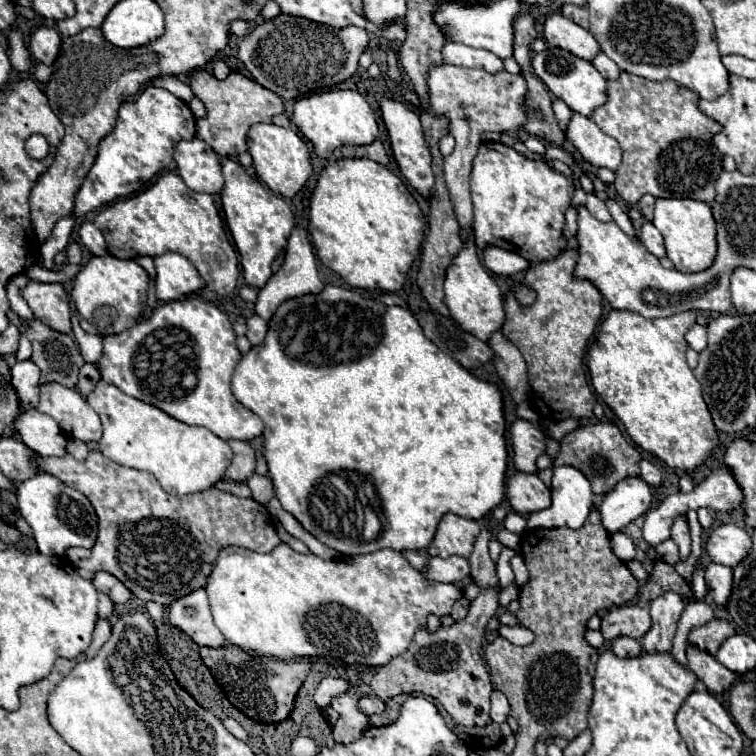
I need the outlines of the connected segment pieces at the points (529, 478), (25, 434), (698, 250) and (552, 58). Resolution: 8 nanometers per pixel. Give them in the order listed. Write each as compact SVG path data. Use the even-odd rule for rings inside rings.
M517 472L511 476L507 484L507 498L511 508L521 516L529 516L551 506L551 492L537 474Z
M39 410L21 412L15 418L15 430L21 442L41 458L67 454L65 434L61 434L61 428L53 418L49 418L47 414L41 414Z
M659 198L655 204L653 224L663 234L667 258L675 264L679 272L685 274L701 272L713 264L717 254L717 242L715 242L715 220L709 204L691 198Z
M547 48L545 52L539 52L533 56L533 70L535 74L547 84L547 88L563 100L573 112L581 116L591 116L591 112L607 102L607 80L595 70L591 62L585 62L567 50L561 48Z

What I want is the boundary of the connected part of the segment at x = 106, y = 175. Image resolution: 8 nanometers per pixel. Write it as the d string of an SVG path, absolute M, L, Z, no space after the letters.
M147 86L137 100L123 102L119 108L119 118L115 128L99 142L97 156L87 172L77 198L75 198L75 210L73 216L63 218L55 224L51 236L41 246L41 266L47 270L53 270L53 258L55 254L63 252L69 244L69 236L75 224L77 216L83 216L85 212L91 212L99 206L105 206L117 198L129 196L129 186L145 184L153 180L161 172L175 172L177 164L173 160L175 144L181 140L191 140L195 136L195 116L189 110L189 106L173 96L171 92L163 88Z

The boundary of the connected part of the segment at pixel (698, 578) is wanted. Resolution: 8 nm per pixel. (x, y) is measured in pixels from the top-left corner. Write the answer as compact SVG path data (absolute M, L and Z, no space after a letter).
M699 560L695 564L695 570L693 570L693 592L697 594L695 600L703 600L703 596L707 594L707 586L705 586L705 580L703 580L703 574L705 574L705 568L703 568L703 562Z

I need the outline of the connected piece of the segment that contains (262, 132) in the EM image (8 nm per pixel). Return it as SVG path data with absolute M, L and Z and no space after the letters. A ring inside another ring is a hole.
M257 124L257 126L251 126L247 144L249 144L249 154L253 158L253 166L257 170L257 176L275 194L281 194L283 198L293 198L305 186L307 178L313 172L307 144L291 128L281 128L281 126L275 126L275 124Z

